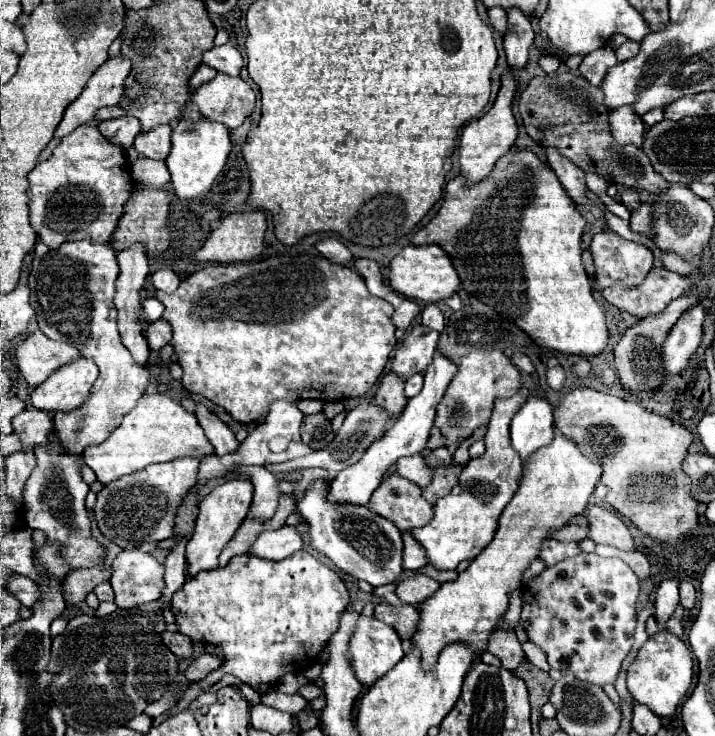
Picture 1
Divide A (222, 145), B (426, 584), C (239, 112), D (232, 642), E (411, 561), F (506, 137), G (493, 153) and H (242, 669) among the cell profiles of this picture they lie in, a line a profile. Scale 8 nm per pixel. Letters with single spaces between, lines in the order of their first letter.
A
B
C
D H
E
F G

